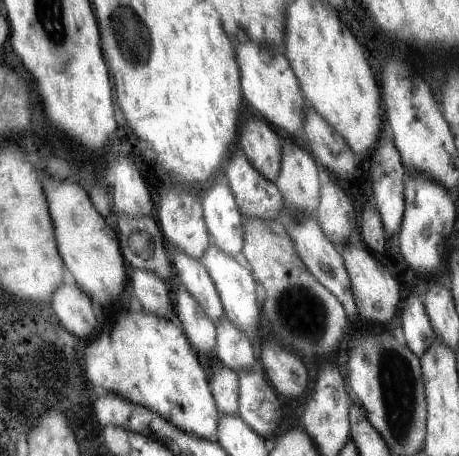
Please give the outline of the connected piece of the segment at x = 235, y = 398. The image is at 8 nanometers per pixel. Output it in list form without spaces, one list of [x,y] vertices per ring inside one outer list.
[[[220,365],[219,371],[208,382],[216,408],[221,416],[238,415],[239,409],[239,382],[235,371]]]

